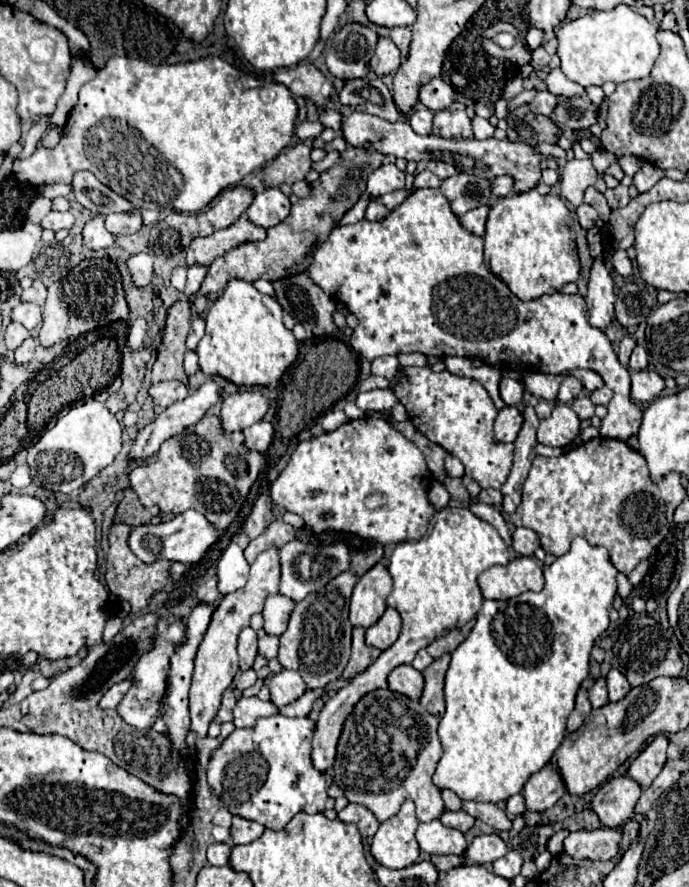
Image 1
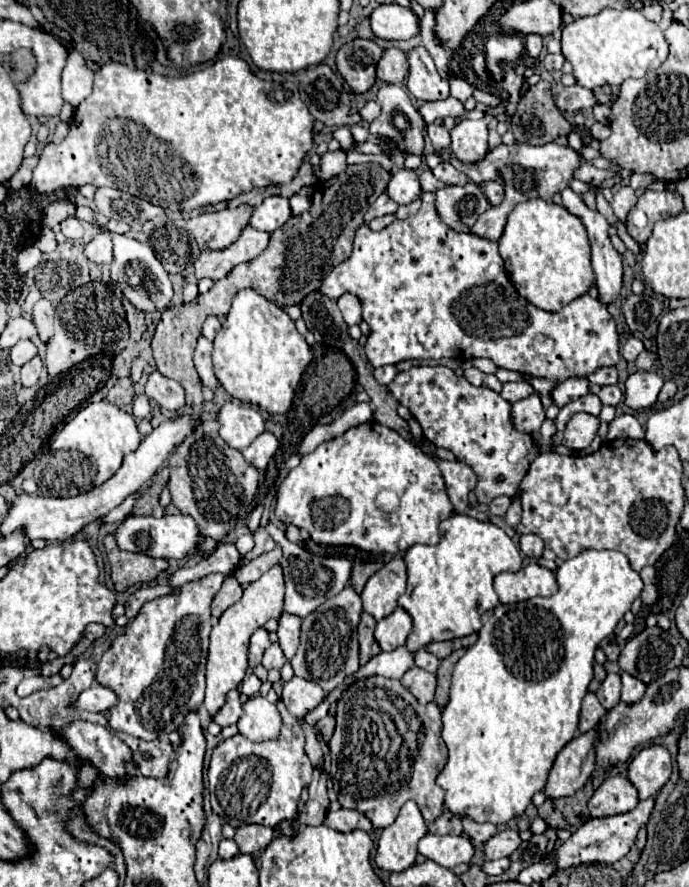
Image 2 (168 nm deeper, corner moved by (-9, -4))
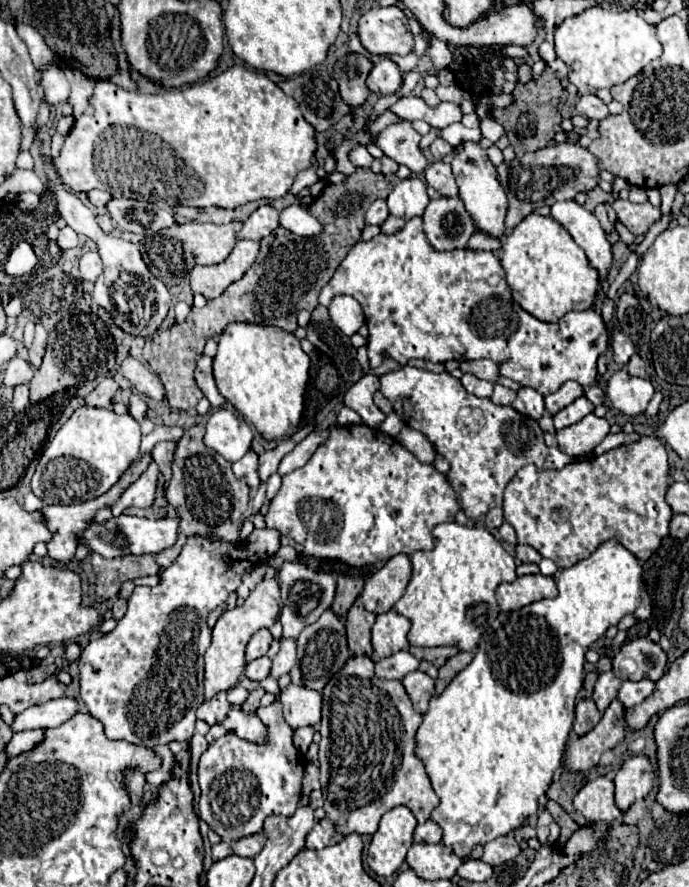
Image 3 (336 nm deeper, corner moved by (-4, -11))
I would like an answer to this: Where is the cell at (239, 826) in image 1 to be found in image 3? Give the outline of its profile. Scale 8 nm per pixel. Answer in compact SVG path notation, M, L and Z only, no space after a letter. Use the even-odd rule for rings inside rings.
M262 834L244 836L244 838L240 838L240 840L230 842L230 848L232 848L234 854L238 854L238 856L254 858L254 856L264 848L264 836L262 836Z

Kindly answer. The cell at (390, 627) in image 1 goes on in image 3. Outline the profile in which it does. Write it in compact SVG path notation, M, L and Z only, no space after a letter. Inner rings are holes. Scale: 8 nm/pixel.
M384 612L376 616L376 622L372 626L372 646L374 656L384 658L392 656L394 652L408 650L408 636L410 632L410 620L400 616L398 612Z

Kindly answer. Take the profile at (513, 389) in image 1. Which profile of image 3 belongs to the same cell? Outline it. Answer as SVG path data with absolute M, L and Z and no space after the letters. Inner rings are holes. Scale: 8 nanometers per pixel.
M496 384L494 388L494 394L490 398L494 404L502 404L502 406L510 406L514 400L516 400L516 392L510 390L510 388L504 388L500 384Z

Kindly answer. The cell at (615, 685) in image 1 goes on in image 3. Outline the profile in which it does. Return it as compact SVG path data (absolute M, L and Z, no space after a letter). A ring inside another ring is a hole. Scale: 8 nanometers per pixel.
M640 680L640 682L622 682L622 688L618 692L618 700L626 706L626 708L632 708L632 706L638 706L642 704L654 690L654 682L650 680Z

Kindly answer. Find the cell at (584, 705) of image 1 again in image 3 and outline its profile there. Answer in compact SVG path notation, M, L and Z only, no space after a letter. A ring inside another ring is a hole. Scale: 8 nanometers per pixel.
M588 698L588 700L580 700L576 706L576 720L574 720L574 732L578 736L584 736L586 732L590 732L598 720L602 718L602 714L598 712L596 704Z

